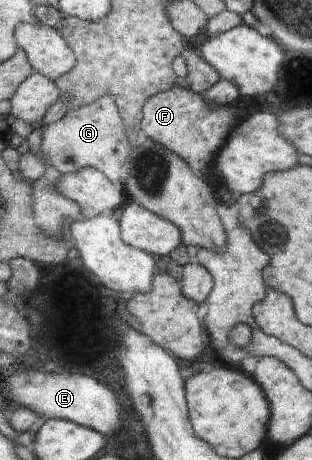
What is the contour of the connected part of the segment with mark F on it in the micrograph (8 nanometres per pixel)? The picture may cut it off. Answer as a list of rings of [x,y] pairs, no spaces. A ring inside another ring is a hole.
[[[173,86],[171,90],[155,94],[145,102],[144,114],[138,128],[151,140],[163,144],[167,150],[172,150],[177,156],[184,158],[193,170],[208,174],[213,162],[217,160],[219,148],[227,144],[231,124],[239,114],[241,113],[235,112],[233,105],[215,107],[204,95],[195,94],[189,88]]]

